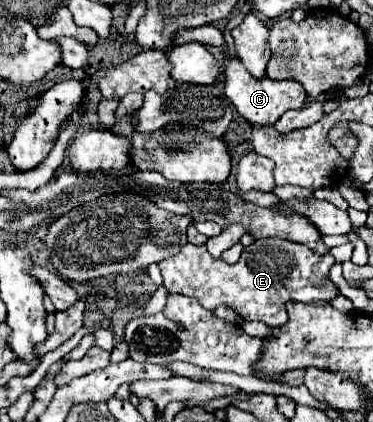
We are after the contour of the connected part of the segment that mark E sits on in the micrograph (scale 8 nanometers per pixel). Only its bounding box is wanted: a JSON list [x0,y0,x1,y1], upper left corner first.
[159,239,337,327]

